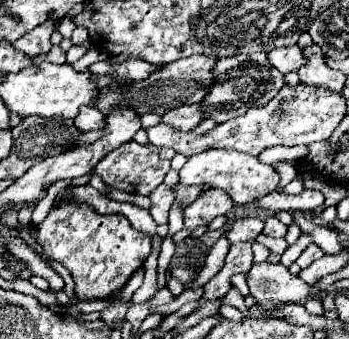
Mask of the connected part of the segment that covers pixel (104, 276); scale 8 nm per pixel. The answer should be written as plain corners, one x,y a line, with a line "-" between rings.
73,201
53,207
45,221
37,225
37,233
45,255
69,269
79,299
105,299
107,295
115,295
151,253
151,237
137,231
125,215
99,215
89,205
77,205

